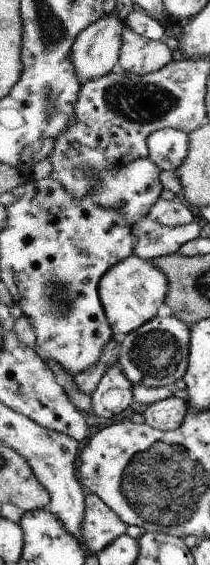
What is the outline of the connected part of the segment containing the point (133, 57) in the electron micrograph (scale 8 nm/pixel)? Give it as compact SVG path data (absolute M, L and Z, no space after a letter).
M127 23L123 40L120 64L126 71L135 74L145 76L157 72L177 56L167 47L165 39L151 40L137 34Z

